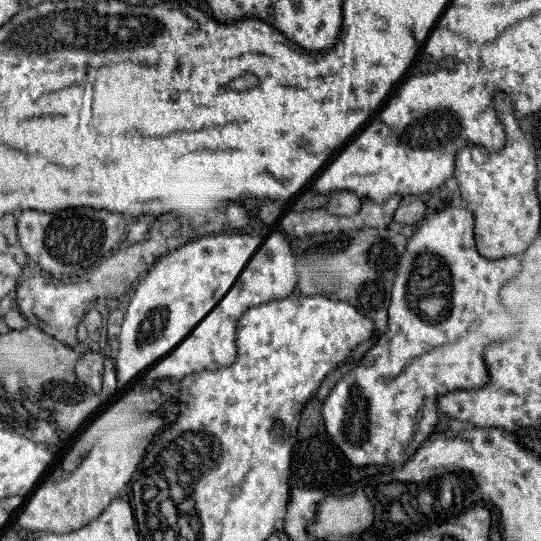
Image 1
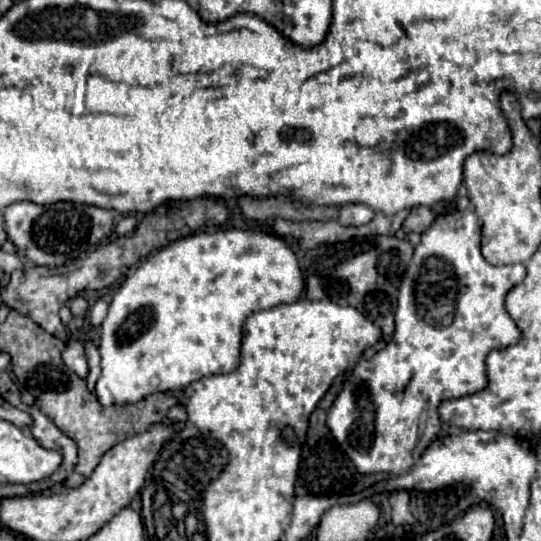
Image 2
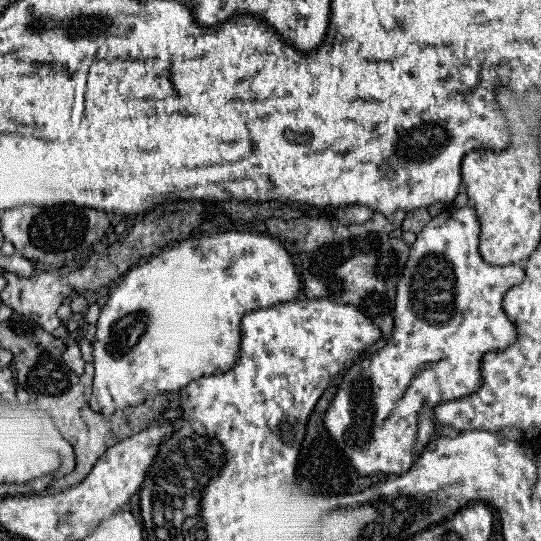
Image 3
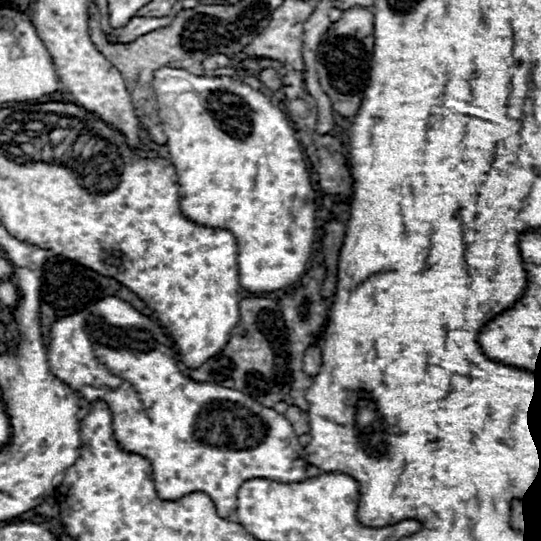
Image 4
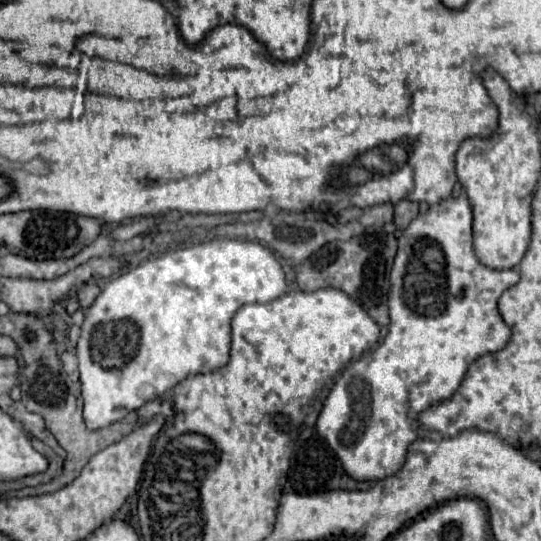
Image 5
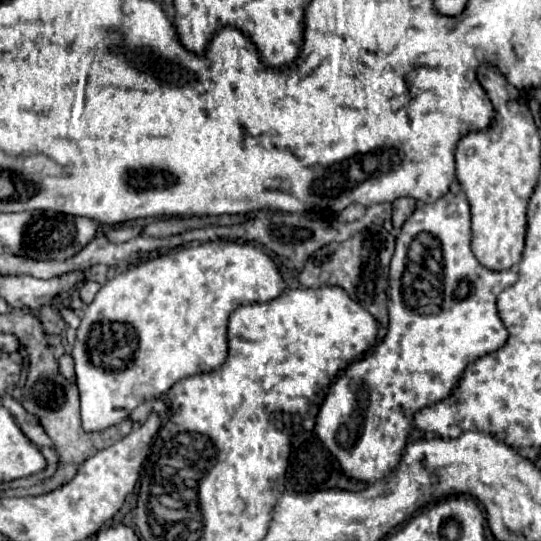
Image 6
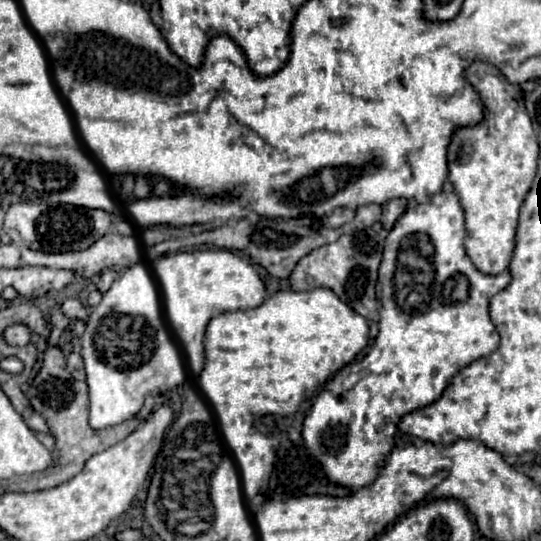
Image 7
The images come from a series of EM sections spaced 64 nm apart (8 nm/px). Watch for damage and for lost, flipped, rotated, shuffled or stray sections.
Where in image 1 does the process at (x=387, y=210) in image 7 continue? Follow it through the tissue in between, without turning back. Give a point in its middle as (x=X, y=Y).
(x=413, y=210)

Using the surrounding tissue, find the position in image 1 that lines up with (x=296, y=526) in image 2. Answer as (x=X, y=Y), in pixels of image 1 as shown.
(x=287, y=518)

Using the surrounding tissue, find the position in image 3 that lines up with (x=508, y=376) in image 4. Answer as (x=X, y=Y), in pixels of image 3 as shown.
(x=335, y=19)

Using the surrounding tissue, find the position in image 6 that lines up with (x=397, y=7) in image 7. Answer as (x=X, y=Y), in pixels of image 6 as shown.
(x=401, y=5)

